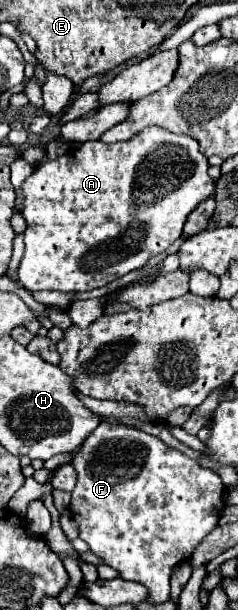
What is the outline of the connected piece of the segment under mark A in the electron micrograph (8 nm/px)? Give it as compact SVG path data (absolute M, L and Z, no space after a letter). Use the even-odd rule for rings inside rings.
M146 127L144 131L136 133L134 137L130 137L128 141L120 141L120 143L104 143L104 141L86 141L80 149L76 149L70 155L62 155L56 161L42 161L34 173L22 183L22 217L26 219L26 231L24 231L24 257L20 261L18 267L18 279L20 283L30 289L30 291L90 291L90 289L98 289L104 287L106 283L134 271L140 269L142 265L146 265L152 257L166 253L174 241L180 239L182 235L182 225L186 223L188 215L202 203L206 201L212 193L214 193L216 181L208 175L208 161L206 157L200 153L198 149L198 141L194 141L188 135L176 135L170 133L168 129L162 127Z

